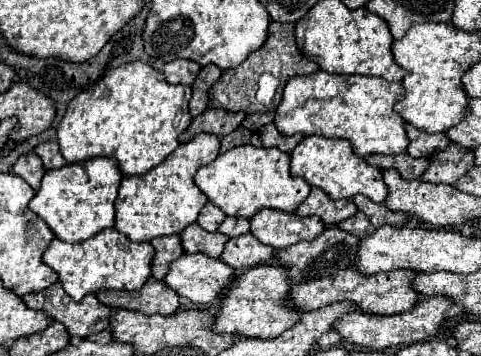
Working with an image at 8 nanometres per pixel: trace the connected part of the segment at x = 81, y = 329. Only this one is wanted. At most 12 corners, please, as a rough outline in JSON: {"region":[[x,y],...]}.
{"region":[[60,283],[22,297],[60,321],[68,335],[108,329],[112,309],[84,295],[76,303]]}

